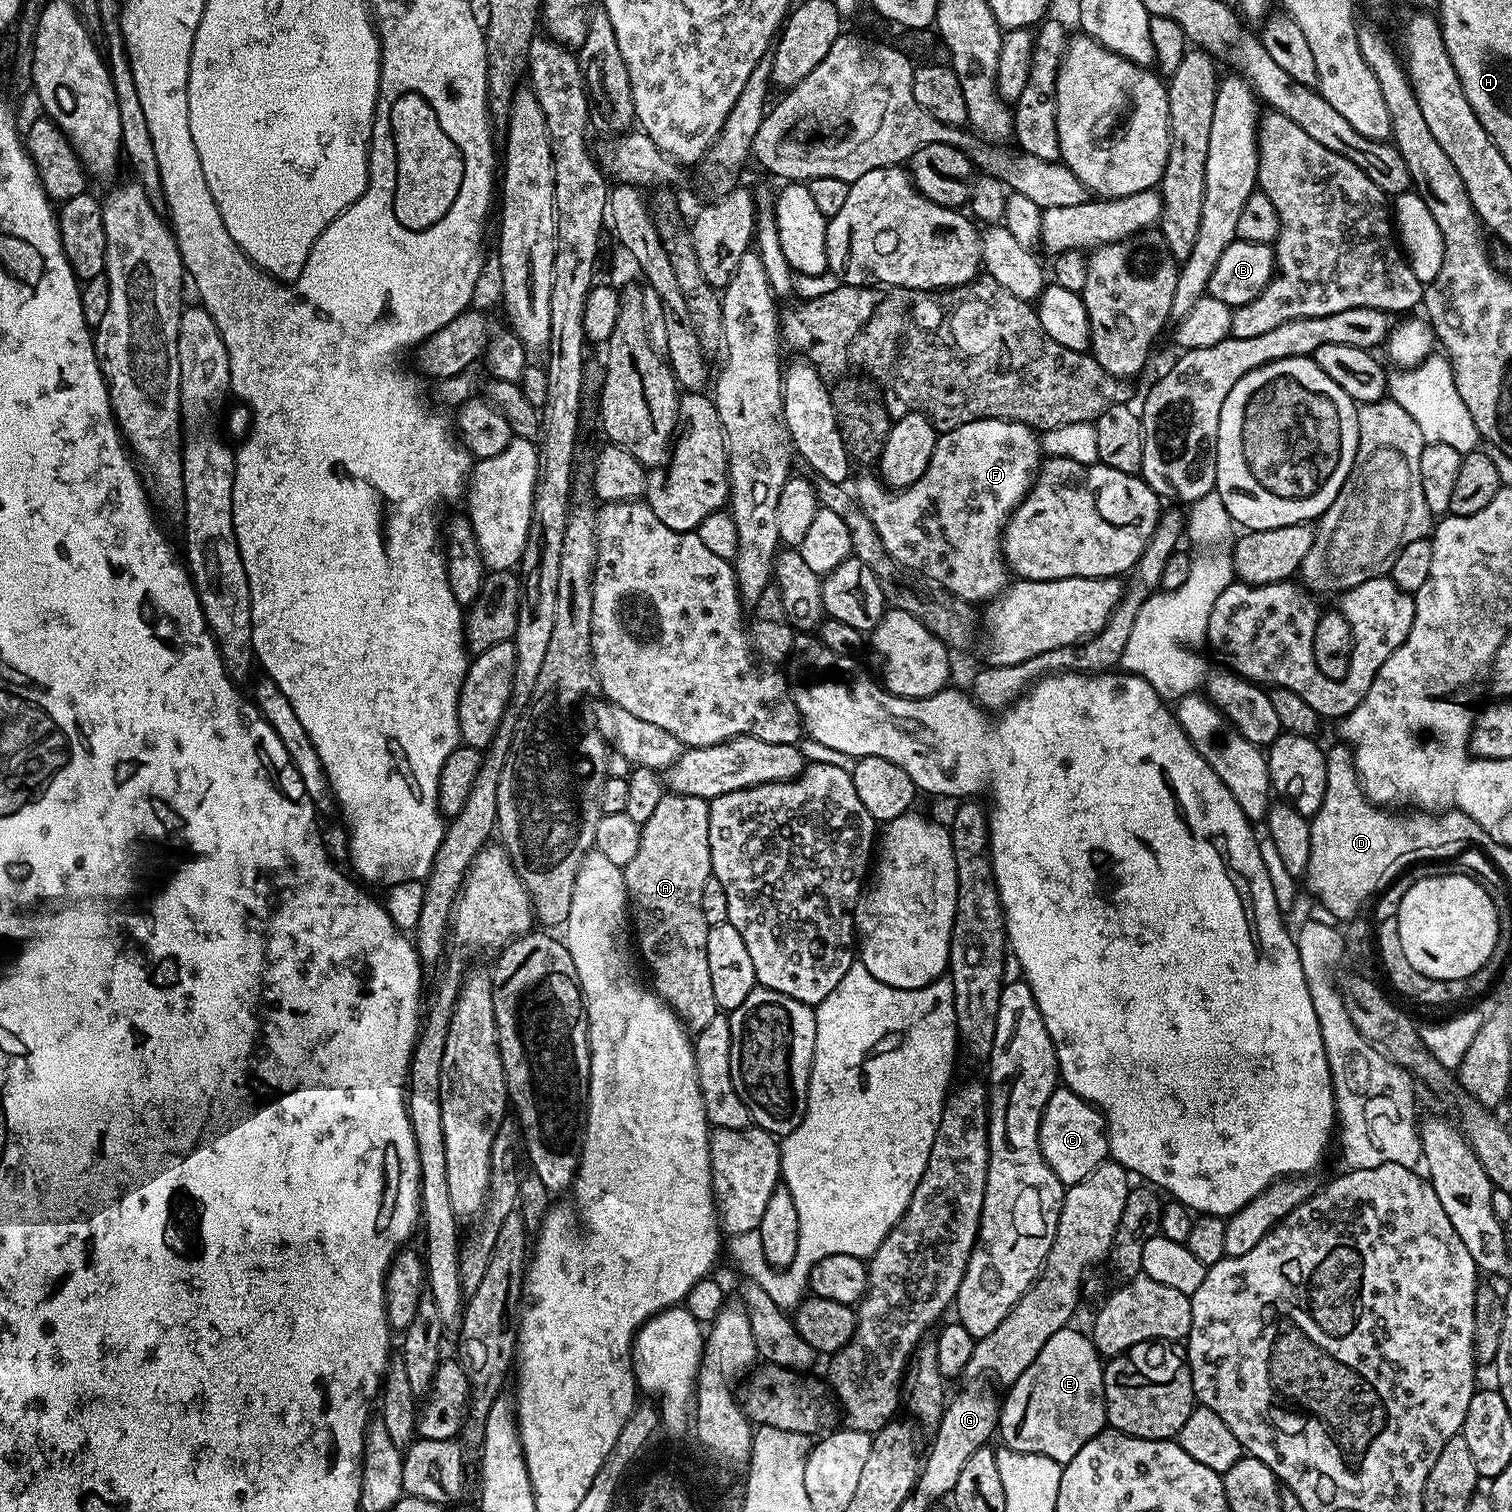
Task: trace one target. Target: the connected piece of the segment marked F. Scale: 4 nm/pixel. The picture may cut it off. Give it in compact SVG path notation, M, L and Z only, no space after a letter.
M975 420L974 422L966 422L966 426L958 426L954 430L945 432L937 439L934 454L928 464L926 474L922 474L922 478L918 478L918 482L914 482L908 488L893 490L880 479L879 475L860 476L856 480L854 495L860 509L866 514L866 518L870 518L870 522L874 524L874 530L878 530L878 538L882 538L882 546L886 546L890 558L894 558L901 568L912 574L921 572L926 579L932 580L928 582L944 588L950 595L962 598L973 606L980 606L1000 595L1010 583L1010 569L1004 563L1004 550L1002 547L1004 527L1007 526L1008 520L1015 512L1016 507L1032 491L1032 485L1036 483L1041 463L1040 436L1033 429L1013 420Z

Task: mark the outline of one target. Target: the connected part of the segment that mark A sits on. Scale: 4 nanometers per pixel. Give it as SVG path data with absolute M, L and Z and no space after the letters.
M665 794L662 802L658 802L654 814L646 818L640 829L638 854L634 854L634 858L623 867L630 905L630 928L634 933L634 944L638 949L639 959L646 972L648 967L647 975L656 995L663 998L676 1011L677 1018L692 1034L701 1032L718 1015L714 990L710 983L710 966L706 962L706 938L709 927L706 918L702 918L702 890L713 876L708 806L709 801L697 796Z

